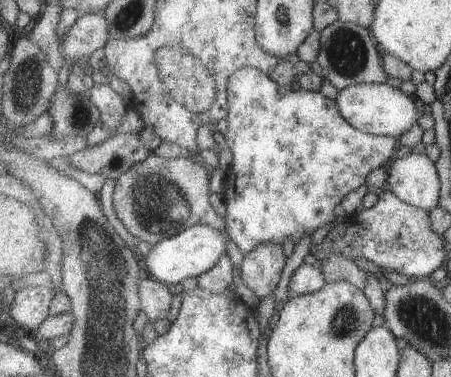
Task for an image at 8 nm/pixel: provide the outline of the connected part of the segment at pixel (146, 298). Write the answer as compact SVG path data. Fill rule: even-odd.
M152 276L144 277L140 282L142 309L146 312L148 320L155 325L168 316L170 304L175 297L175 294L169 292L167 285L166 282L160 282Z

